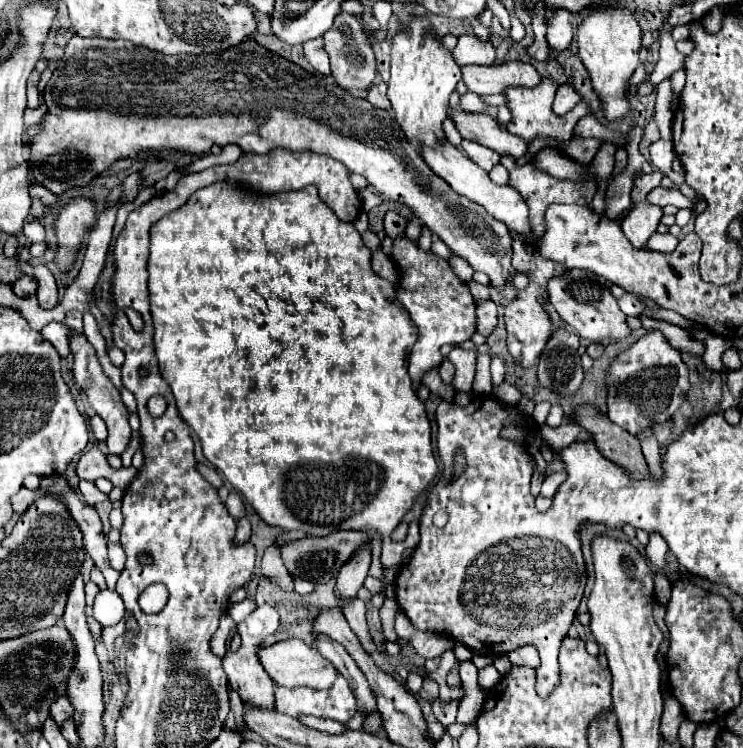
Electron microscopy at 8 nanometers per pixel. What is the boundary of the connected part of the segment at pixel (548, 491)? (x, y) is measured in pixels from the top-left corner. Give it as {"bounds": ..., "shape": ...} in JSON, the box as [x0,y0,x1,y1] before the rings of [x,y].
{"bounds":[540,472,566,498],"shape":[[[566,472],[553,473],[543,481],[540,494],[544,497],[553,498],[560,484],[566,479]]]}

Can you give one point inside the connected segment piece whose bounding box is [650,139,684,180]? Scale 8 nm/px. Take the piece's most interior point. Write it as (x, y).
(662, 153)

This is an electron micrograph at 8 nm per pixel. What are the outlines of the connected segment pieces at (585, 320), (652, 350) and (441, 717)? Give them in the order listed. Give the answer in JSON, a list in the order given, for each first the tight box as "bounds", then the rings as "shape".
[{"bounds":[548,269,630,345],"shape":[[[568,269],[564,275],[552,277],[548,281],[548,299],[562,317],[562,321],[568,323],[568,327],[584,339],[608,345],[630,335],[630,329],[626,325],[626,315],[620,311],[616,299],[608,291],[608,281],[592,271]]]},{"bounds":[606,331,688,435],"shape":[[[648,331],[622,351],[606,373],[608,417],[632,435],[640,435],[656,423],[666,423],[684,403],[688,391],[688,367],[680,353],[660,331]]]},{"bounds":[432,699,458,727],"shape":[[[442,699],[432,701],[432,713],[444,727],[456,721],[456,711],[458,711],[458,701],[442,701]]]}]

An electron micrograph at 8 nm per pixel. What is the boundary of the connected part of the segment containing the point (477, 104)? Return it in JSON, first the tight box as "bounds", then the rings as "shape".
{"bounds":[460,91,486,113],"shape":[[[468,91],[468,93],[462,95],[462,99],[460,99],[460,109],[462,109],[462,111],[470,111],[470,113],[478,113],[478,111],[484,111],[486,107],[484,107],[480,95]]]}

